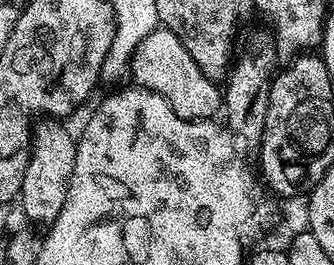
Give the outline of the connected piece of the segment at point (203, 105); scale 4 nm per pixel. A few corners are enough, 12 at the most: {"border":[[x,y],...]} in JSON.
{"border":[[155,29],[130,77],[187,121],[221,112],[221,86],[198,71],[178,35]]}

